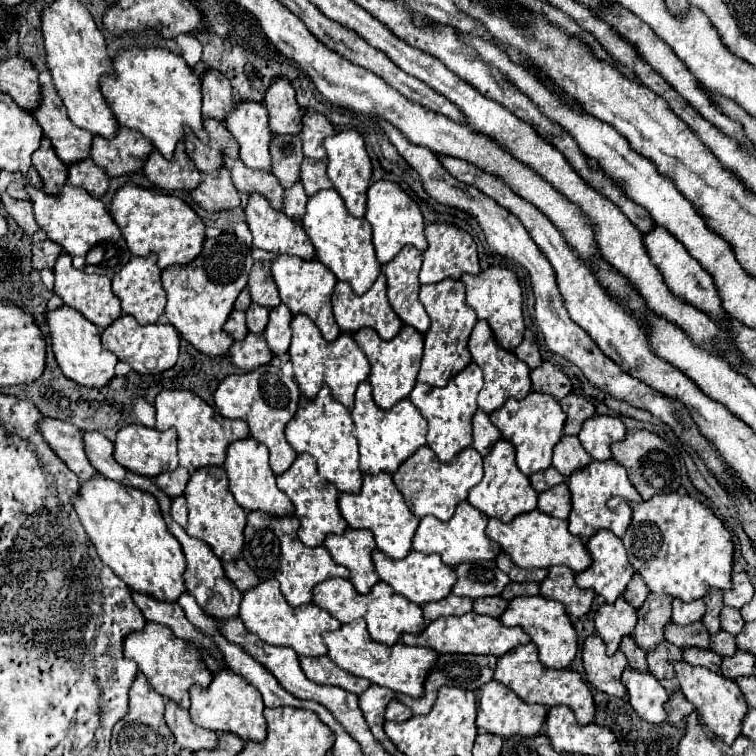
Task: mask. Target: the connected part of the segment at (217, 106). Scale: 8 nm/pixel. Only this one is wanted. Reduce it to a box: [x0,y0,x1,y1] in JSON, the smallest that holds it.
[201,67,235,121]

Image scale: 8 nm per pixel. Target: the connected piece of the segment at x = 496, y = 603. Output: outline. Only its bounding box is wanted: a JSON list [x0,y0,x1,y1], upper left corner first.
[473,597,507,617]

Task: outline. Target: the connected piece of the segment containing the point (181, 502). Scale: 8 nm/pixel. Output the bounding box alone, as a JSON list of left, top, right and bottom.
[171,497,187,527]

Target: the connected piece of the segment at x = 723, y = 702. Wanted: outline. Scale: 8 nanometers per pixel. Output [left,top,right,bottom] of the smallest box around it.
[675,661,747,745]

